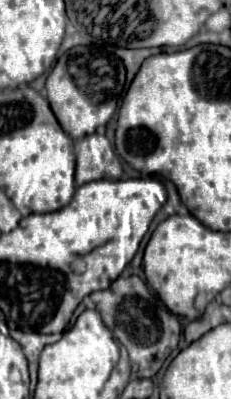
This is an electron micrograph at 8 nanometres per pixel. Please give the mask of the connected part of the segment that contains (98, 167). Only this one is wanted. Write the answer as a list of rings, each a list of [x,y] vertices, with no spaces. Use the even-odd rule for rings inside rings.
[[[95,132],[77,140],[75,156],[77,156],[77,170],[75,170],[77,186],[91,180],[117,180],[123,172],[119,156],[113,152],[113,146],[105,138],[105,134]]]

